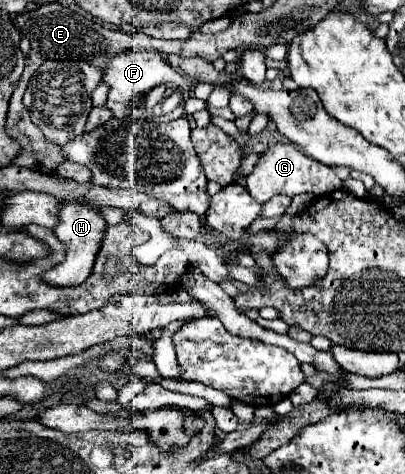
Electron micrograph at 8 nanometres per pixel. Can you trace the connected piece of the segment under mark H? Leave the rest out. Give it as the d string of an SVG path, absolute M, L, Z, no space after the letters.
M66 203L66 205L62 205L60 223L54 229L54 233L68 247L66 261L60 263L58 267L50 269L44 275L44 281L50 283L50 285L58 285L58 287L72 287L72 285L84 283L90 277L90 271L94 267L94 259L100 251L104 231L106 231L106 221L96 207L88 207L86 203Z

